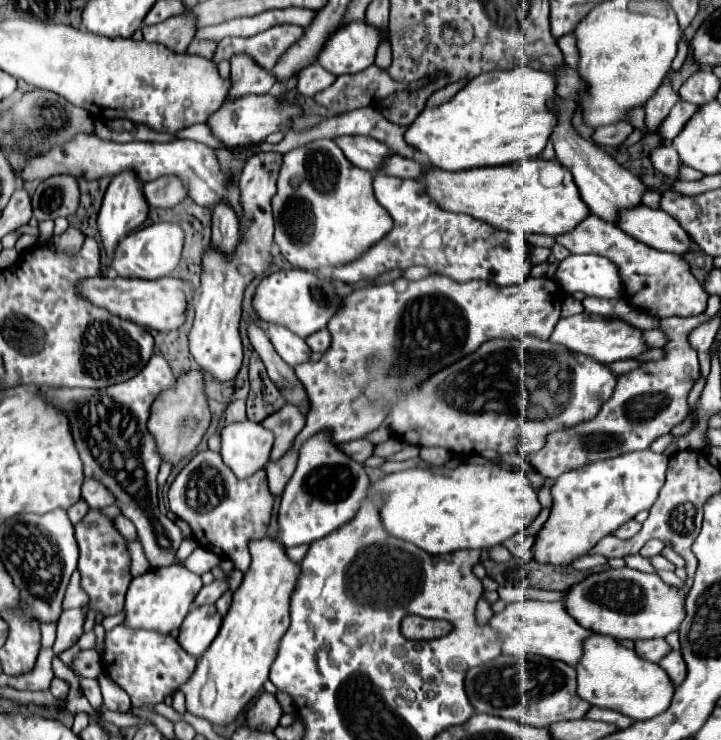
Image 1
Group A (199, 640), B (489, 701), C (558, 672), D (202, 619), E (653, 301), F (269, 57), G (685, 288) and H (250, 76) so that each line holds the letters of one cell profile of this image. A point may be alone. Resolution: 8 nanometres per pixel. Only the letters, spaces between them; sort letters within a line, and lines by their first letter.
A D
B C
E G
F
H

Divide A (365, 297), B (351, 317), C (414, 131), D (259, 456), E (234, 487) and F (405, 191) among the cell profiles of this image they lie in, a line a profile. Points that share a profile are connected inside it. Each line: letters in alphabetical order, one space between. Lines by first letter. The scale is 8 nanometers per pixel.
A B
C
D
E
F

